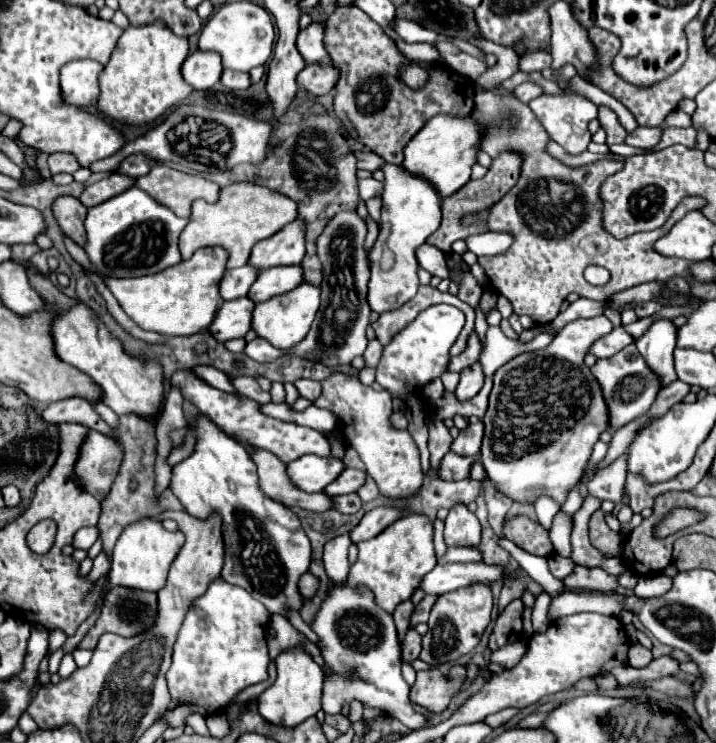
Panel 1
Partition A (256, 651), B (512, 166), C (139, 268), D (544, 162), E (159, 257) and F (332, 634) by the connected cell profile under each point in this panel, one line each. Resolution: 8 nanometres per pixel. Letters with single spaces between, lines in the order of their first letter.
A
B
C E
D
F

